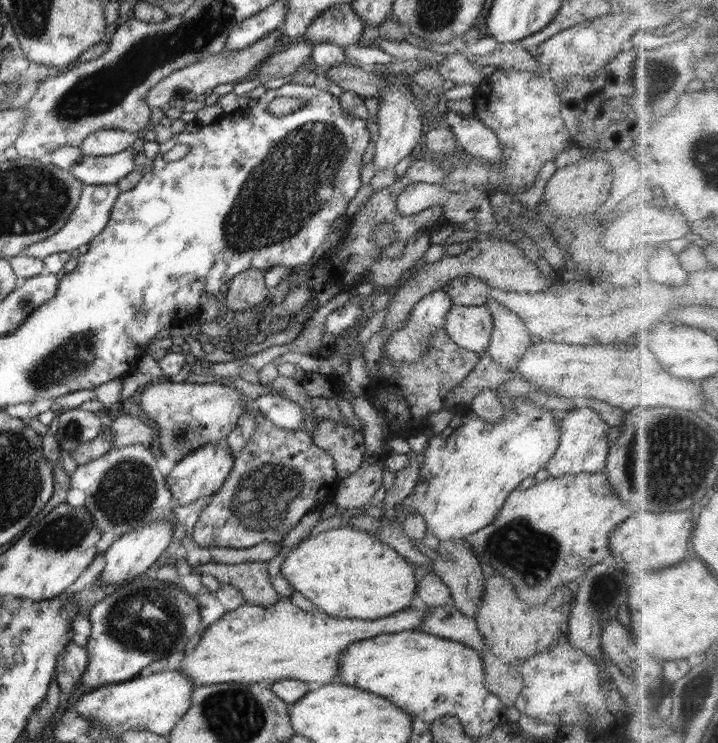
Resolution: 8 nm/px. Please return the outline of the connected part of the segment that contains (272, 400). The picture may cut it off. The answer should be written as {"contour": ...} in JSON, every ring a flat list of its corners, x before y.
{"contour":[[271,393,258,396,254,402,261,414,269,418,276,426,286,430,301,428,305,414,303,408,295,402,282,395]]}

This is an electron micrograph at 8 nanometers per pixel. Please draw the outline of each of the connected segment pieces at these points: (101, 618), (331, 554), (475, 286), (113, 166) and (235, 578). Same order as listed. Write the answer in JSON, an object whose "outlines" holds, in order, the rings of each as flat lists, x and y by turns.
{"outlines":[[[152,573,119,586,90,609,91,633,85,649,89,662,81,684,96,689,118,684,144,672,154,660,180,650,184,654,199,637,200,602,182,586,161,582]],[[353,527,332,528,320,532,316,536,307,536,298,548,290,550,280,571,290,587,298,590,308,600,312,600,322,612,334,618,358,618,358,620,374,620,386,614,400,612,412,607,414,594,417,593,417,581,414,575,415,566,410,565,404,557,396,553,388,544,366,532]],[[470,275,449,280,444,289,454,305,482,306,487,303,490,297,489,284,481,278]],[[132,147,110,156,82,156,70,171,84,185,118,184,121,178,124,178,136,168,134,157,134,149]],[[244,562,242,564,218,564,207,563,192,569,193,573,199,573,206,581,213,584,231,585,236,588,248,603,259,606,269,606,278,603,281,596,276,592,268,574,268,564,257,562]]]}

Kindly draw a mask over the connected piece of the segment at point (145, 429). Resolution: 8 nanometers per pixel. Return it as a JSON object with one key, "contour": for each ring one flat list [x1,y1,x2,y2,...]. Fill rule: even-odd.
{"contour":[[128,409,119,417,113,418,112,426,107,431,113,434,113,448,120,448,130,444,143,444,153,446,157,434,144,419,138,419,136,412]]}

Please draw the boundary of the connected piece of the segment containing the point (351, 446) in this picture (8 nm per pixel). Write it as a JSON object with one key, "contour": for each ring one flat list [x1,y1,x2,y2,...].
{"contour":[[322,418,319,419,319,425,310,436,316,446,322,447,322,450,325,450,334,459,339,481,354,474,354,471,364,464,365,447,362,430,357,431,348,425,337,425,336,421]]}

